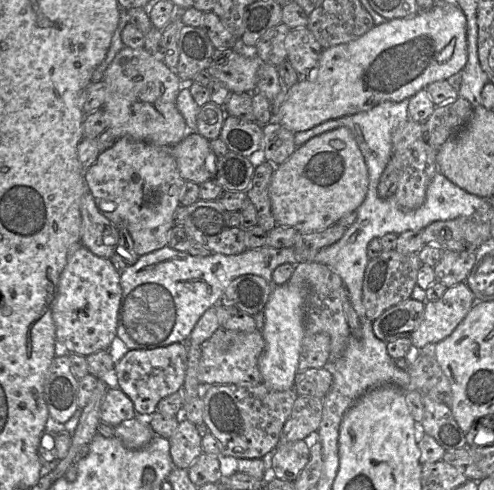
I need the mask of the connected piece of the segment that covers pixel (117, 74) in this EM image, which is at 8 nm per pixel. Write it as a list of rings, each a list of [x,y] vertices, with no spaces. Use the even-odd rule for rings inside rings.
[[[123,47],[106,69],[101,81],[106,85],[102,109],[107,128],[117,137],[127,136],[158,146],[173,146],[189,134],[186,122],[176,108],[176,98],[184,84],[175,70],[169,69],[144,48]]]

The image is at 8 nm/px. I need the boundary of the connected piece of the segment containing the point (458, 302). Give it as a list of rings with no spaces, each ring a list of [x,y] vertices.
[[[465,282],[448,287],[436,301],[425,302],[423,319],[410,335],[413,351],[435,345],[448,337],[476,302]]]

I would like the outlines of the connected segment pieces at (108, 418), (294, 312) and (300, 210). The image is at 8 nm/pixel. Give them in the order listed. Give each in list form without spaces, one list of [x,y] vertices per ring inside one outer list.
[[[108,388],[100,409],[100,421],[116,427],[135,418],[136,411],[130,398],[117,388]]]
[[[287,283],[276,286],[264,307],[264,327],[261,331],[265,347],[258,360],[263,383],[275,391],[287,391],[295,388],[298,372],[301,343],[306,336],[304,327],[304,297],[298,287]]]
[[[347,127],[324,132],[297,147],[285,162],[275,167],[269,189],[272,215],[278,226],[292,227],[301,234],[325,230],[359,208],[366,198],[368,181],[367,165],[353,133]]]

